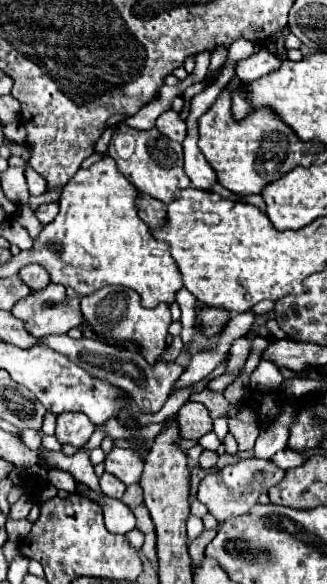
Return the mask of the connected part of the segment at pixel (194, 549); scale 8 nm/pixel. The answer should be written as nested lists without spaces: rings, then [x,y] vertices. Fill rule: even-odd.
[[[205,530],[199,538],[195,538],[191,544],[189,544],[189,554],[191,554],[191,560],[193,560],[193,566],[197,566],[203,558],[201,556],[205,556],[203,554],[203,550],[205,550],[205,546],[209,544],[209,540],[215,536],[215,530]]]

